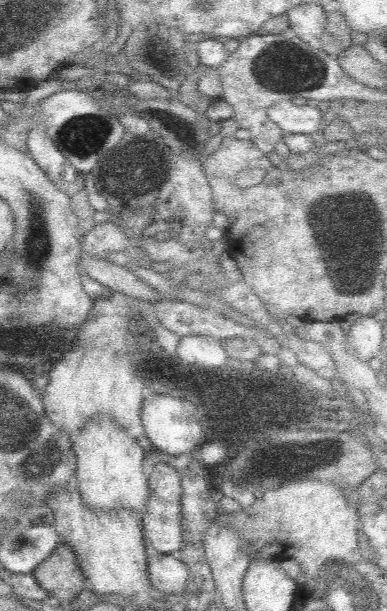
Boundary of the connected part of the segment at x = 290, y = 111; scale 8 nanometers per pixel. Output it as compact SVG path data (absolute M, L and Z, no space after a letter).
M277 101L267 109L269 121L283 129L285 135L311 135L323 129L323 113L309 105L295 105L293 101Z

